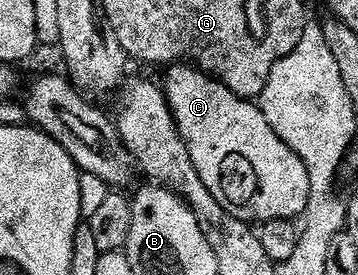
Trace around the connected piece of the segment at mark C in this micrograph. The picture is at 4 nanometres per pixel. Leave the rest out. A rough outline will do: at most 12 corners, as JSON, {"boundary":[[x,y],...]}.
{"boundary":[[188,64],[164,85],[190,166],[238,222],[301,219],[300,161]]}

